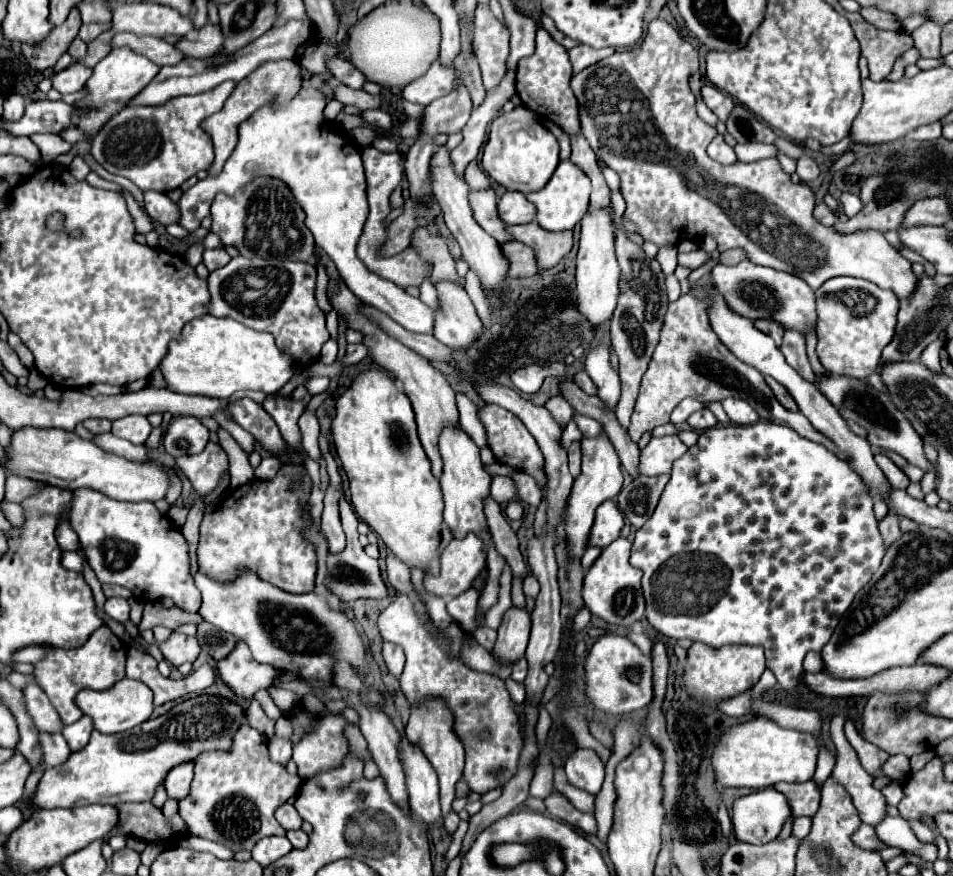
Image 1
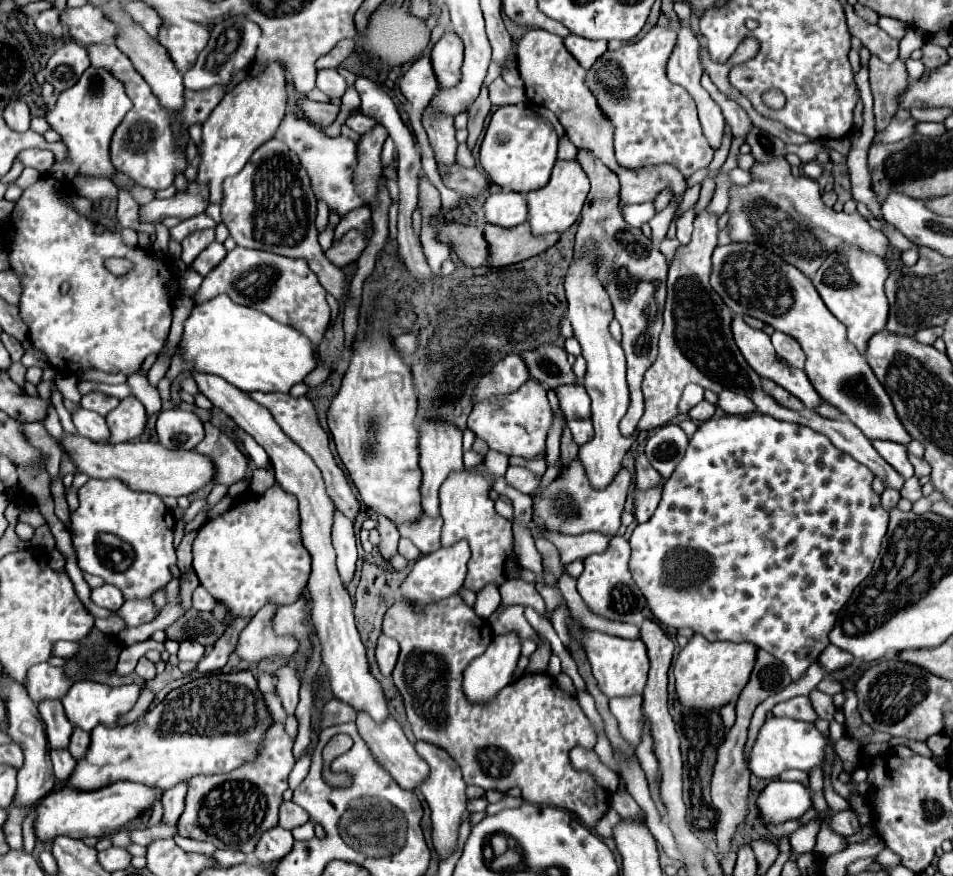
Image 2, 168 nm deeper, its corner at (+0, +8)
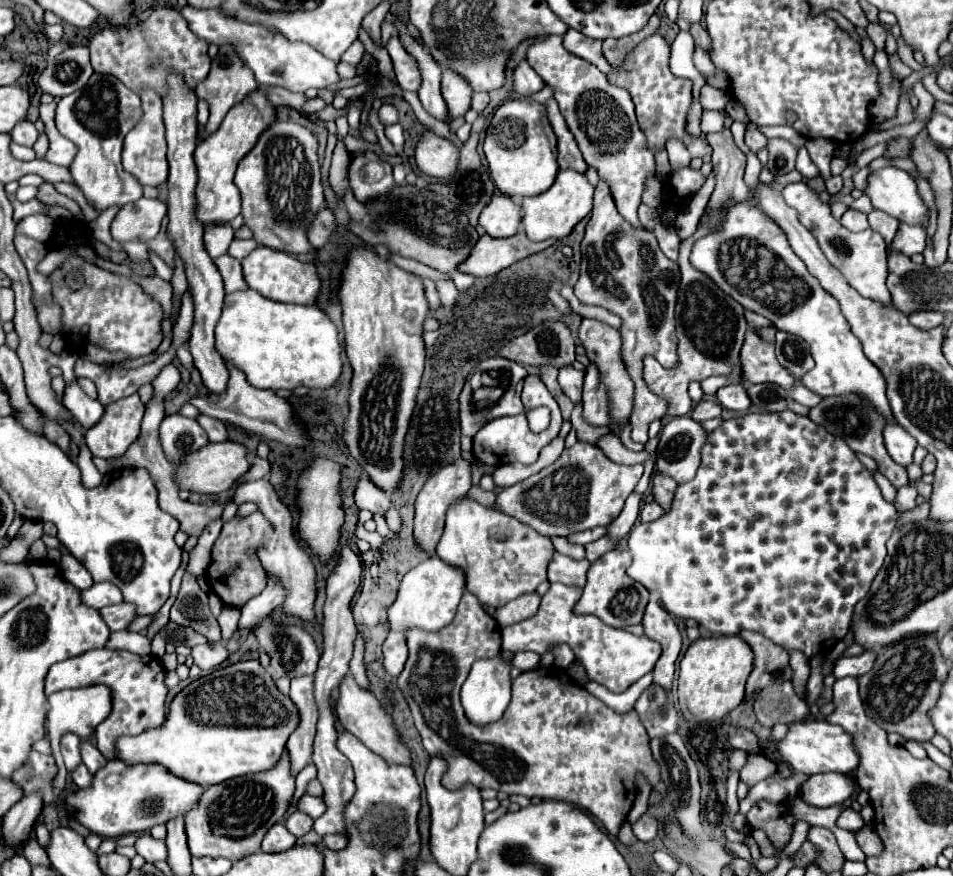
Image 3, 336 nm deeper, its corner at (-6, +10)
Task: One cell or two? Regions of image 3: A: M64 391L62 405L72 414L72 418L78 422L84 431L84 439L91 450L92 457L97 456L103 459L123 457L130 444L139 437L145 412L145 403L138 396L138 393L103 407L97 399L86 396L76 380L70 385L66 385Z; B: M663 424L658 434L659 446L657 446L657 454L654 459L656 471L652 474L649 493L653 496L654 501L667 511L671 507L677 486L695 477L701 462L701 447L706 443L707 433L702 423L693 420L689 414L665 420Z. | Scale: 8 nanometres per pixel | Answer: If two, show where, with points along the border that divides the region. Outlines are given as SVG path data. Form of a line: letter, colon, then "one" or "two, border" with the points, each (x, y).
A: two, border (104, 406), (104, 413), (100, 419), (84, 432)
B: two, border (656, 471), (658, 470), (666, 474), (677, 485)

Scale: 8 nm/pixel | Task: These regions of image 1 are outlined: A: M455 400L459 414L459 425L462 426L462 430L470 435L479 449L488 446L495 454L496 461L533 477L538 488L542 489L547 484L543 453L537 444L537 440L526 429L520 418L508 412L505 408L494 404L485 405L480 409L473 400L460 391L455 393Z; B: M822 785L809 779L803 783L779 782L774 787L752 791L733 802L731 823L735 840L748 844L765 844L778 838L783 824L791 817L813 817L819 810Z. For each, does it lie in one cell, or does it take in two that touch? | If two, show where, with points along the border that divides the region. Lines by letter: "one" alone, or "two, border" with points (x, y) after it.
A: two, border (479, 408), (478, 416), (486, 431), (486, 442), (488, 445)
B: two, border (774, 786), (787, 799), (792, 815)

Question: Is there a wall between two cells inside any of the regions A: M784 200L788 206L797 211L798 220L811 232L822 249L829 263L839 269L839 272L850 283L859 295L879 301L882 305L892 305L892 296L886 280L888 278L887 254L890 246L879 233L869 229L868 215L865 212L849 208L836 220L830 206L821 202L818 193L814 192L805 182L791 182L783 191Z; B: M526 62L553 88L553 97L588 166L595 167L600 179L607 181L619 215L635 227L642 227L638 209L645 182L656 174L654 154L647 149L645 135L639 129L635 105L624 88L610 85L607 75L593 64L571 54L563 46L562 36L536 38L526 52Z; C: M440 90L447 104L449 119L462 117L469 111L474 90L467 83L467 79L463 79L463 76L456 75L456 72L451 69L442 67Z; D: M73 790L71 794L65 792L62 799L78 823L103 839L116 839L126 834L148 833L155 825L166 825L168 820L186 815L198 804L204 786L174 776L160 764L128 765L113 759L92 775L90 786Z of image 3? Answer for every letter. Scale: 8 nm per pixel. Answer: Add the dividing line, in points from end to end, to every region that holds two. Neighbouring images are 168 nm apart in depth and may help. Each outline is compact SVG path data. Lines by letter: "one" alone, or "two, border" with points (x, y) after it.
A: two, border (840, 220), (845, 227), (855, 232), (868, 229)
B: one
C: one
D: one

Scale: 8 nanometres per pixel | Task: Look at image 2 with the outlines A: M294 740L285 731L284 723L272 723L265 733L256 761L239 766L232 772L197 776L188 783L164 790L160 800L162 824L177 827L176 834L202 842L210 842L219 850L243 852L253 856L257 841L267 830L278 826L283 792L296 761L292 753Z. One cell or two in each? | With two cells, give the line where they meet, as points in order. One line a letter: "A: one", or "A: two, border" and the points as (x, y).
A: two, border (188, 783), (186, 785), (184, 807), (176, 826)

